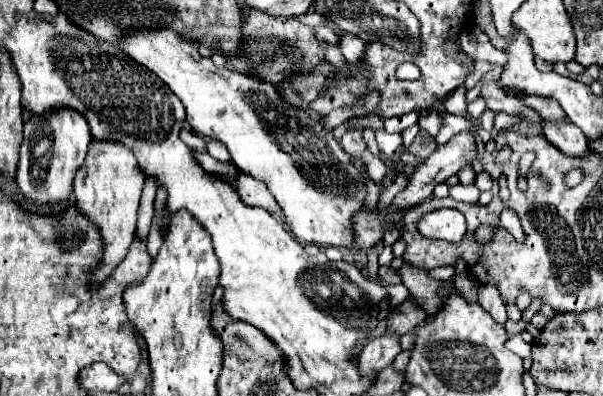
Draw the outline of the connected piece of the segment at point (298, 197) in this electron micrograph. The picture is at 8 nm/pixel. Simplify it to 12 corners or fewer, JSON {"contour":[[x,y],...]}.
{"contour":[[172,30],[118,46],[268,186],[298,242],[350,252],[364,174],[312,110]]}

